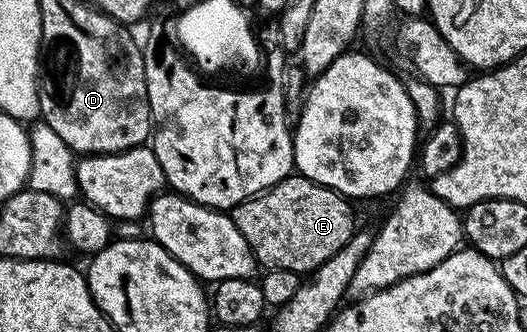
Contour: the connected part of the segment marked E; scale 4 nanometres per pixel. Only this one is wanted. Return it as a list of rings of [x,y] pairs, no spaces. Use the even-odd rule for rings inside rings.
[[[293,172],[269,190],[238,204],[230,213],[261,267],[286,268],[304,276],[326,264],[357,232],[352,206],[353,203],[338,191]]]

